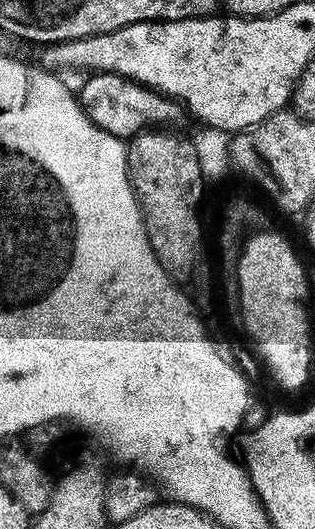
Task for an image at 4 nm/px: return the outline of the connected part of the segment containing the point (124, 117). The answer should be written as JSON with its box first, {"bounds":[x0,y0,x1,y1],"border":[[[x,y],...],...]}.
{"bounds":[78,72,182,138],"border":[[[98,72],[87,77],[88,80],[78,88],[80,107],[95,122],[96,127],[106,130],[112,136],[131,138],[145,130],[164,130],[176,126],[180,120],[182,108],[170,96],[163,96],[153,88],[137,84],[134,80],[125,80],[113,72]]]}

